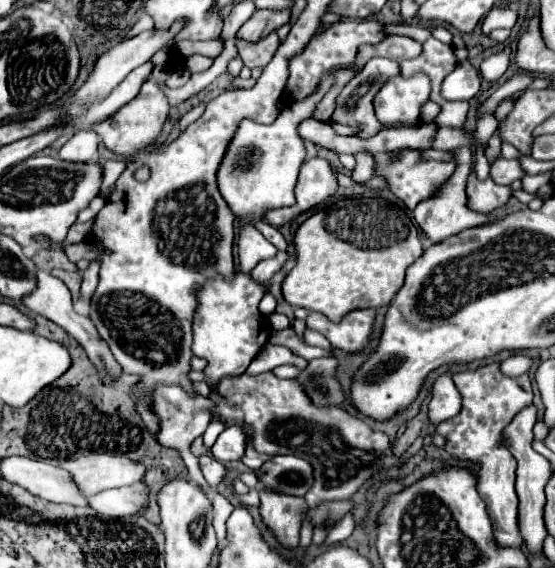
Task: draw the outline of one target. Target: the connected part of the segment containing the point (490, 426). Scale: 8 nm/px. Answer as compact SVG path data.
M488 363L478 369L466 369L466 371L454 373L452 379L456 389L462 395L462 409L456 417L442 421L436 427L436 433L440 433L446 439L444 449L450 455L478 465L476 489L486 503L488 515L494 525L496 541L506 547L520 547L522 537L520 537L518 519L516 519L518 497L514 491L516 461L514 461L514 455L506 449L502 441L502 433L520 409L524 409L526 405L532 405L530 379L526 373L518 377L504 375L500 371L500 363Z

